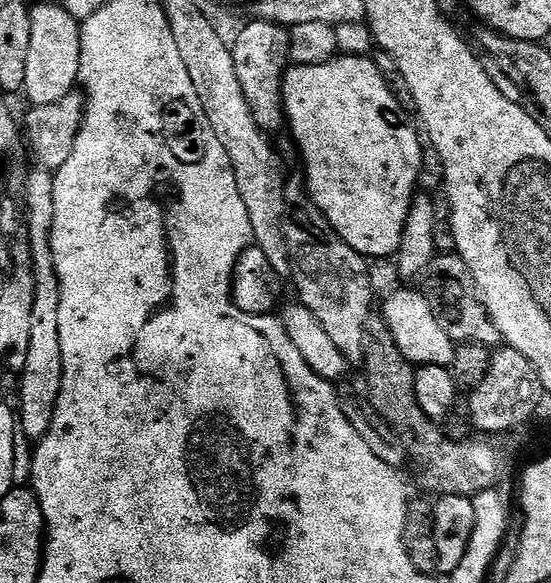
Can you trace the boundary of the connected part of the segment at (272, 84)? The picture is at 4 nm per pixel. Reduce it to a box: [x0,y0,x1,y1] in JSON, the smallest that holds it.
[232,20,291,135]

